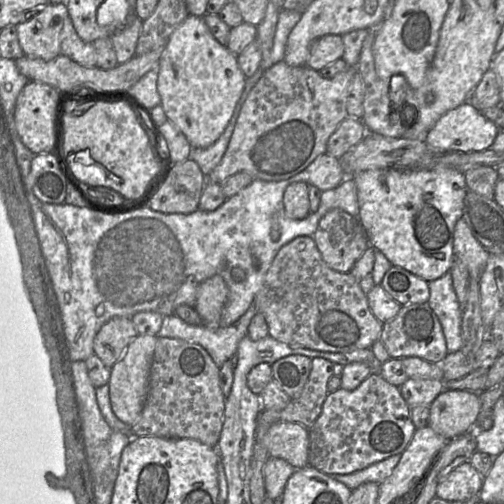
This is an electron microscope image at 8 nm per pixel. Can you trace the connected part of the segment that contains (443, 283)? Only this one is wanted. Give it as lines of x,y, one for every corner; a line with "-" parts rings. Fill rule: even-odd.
446,272
438,279
428,282
428,304
436,314
445,337
448,353
460,350
461,338
461,307
458,302
452,276

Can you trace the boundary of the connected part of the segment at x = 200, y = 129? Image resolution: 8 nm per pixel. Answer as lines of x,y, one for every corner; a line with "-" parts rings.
188,15
170,35
158,67
157,91
167,119
185,135
192,148
211,146
226,129
244,90
246,77
238,65
237,56
213,37
203,17

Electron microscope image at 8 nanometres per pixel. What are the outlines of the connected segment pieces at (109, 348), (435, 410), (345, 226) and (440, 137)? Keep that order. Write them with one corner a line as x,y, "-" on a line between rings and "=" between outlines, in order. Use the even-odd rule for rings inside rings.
111,318
95,336
94,355
108,368
112,368
137,336
138,332
130,318
=
445,389
429,408
428,425
449,441
470,431
477,424
481,404
479,394
=
341,209
328,211
312,237
324,262
341,273
348,273
370,246
359,219
=
464,102
443,114
426,133
424,141
434,154
448,152
477,152
490,149
499,127
486,118
471,102

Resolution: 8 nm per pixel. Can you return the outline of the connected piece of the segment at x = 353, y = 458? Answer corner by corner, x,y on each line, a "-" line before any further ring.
372,372
356,389
339,388
328,393
320,415
308,428
308,464
327,475
350,474
390,456
401,454
416,430
411,420
411,407
403,399
399,387

